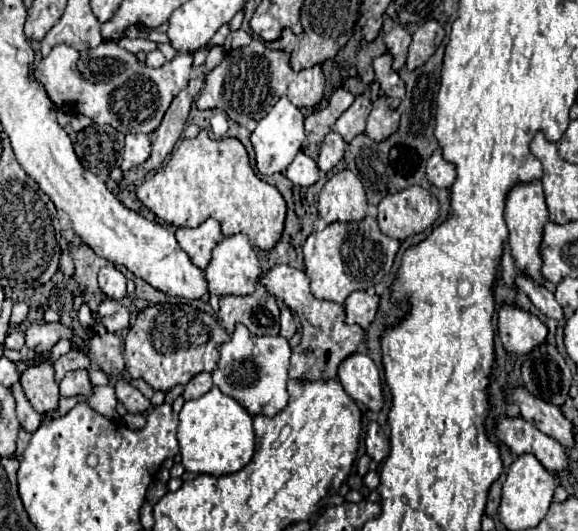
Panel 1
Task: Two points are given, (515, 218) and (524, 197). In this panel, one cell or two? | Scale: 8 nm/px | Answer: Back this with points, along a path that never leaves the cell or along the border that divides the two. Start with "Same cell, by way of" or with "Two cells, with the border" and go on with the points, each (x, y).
Same cell, by way of (517, 205)

